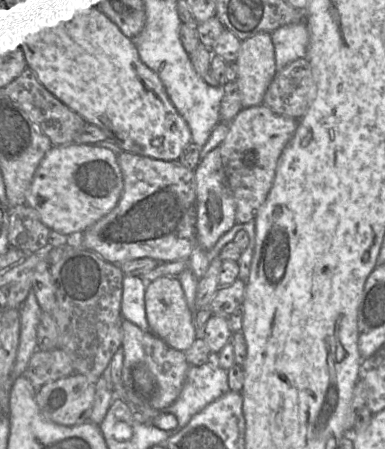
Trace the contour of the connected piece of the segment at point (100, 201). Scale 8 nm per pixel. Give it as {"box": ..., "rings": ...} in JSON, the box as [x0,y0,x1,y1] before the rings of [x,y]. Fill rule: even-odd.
{"box":[26,142,124,237],"rings":[[[69,142],[52,145],[39,162],[26,193],[26,203],[34,208],[41,221],[50,229],[63,235],[77,237],[118,204],[124,187],[117,153],[99,144]]]}

